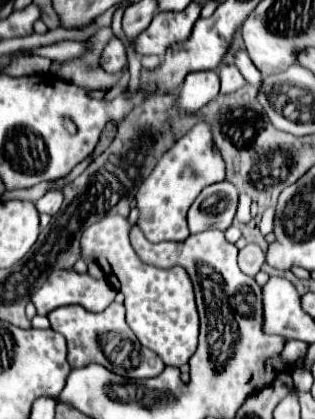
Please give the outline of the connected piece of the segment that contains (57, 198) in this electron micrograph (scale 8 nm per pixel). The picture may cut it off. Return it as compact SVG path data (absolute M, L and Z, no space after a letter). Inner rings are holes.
M55 189L55 191L45 193L35 205L37 205L37 211L39 211L39 213L55 215L55 213L61 209L61 203L63 203L63 191Z

